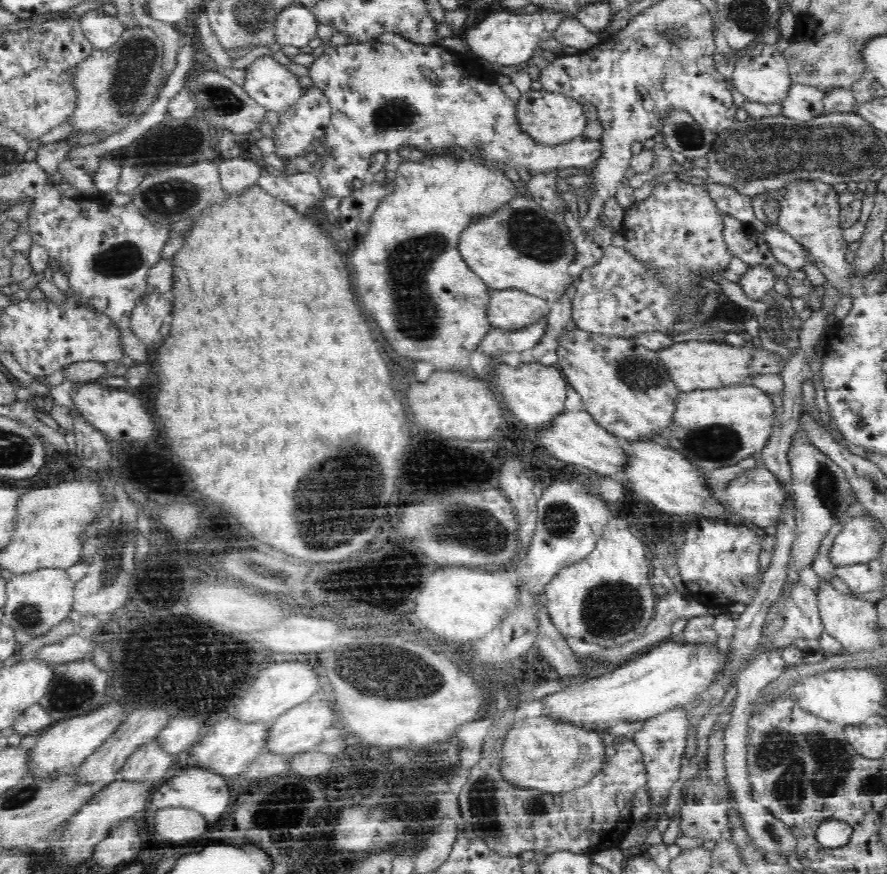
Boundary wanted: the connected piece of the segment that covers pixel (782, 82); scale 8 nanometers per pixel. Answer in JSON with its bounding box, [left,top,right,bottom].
[734,45,794,108]

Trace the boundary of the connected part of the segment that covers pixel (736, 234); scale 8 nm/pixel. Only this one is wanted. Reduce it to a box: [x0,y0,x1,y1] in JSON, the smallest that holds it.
[720,212,790,280]

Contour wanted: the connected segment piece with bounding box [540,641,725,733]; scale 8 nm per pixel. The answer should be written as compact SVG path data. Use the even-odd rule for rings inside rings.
M672 641L662 642L622 666L604 671L604 674L599 677L589 678L584 684L566 686L566 688L556 690L552 694L546 694L540 702L544 718L548 718L552 722L570 724L570 726L578 726L584 730L601 733L608 732L609 729L617 724L622 724L622 722L636 724L639 721L646 722L650 718L655 718L670 710L670 708L691 703L696 697L704 694L708 684L712 682L713 676L725 663L725 660L724 662L717 662L718 655L724 655L724 653L717 654L715 648L706 648L705 646L681 645Z

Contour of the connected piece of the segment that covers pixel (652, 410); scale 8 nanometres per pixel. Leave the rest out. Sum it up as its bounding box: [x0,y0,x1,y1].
[558,324,683,446]

